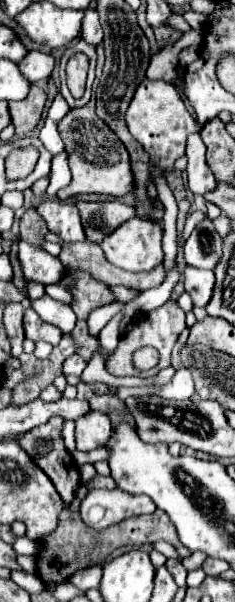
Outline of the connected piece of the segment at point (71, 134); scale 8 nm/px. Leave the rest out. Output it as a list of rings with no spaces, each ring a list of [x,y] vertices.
[[[93,92],[90,102],[82,108],[70,110],[60,122],[58,132],[66,144],[68,164],[72,170],[72,180],[66,188],[58,190],[60,200],[68,200],[76,194],[110,194],[124,196],[132,190],[132,172],[130,172],[130,156],[124,144],[116,138],[116,134],[96,116],[96,95]]]

